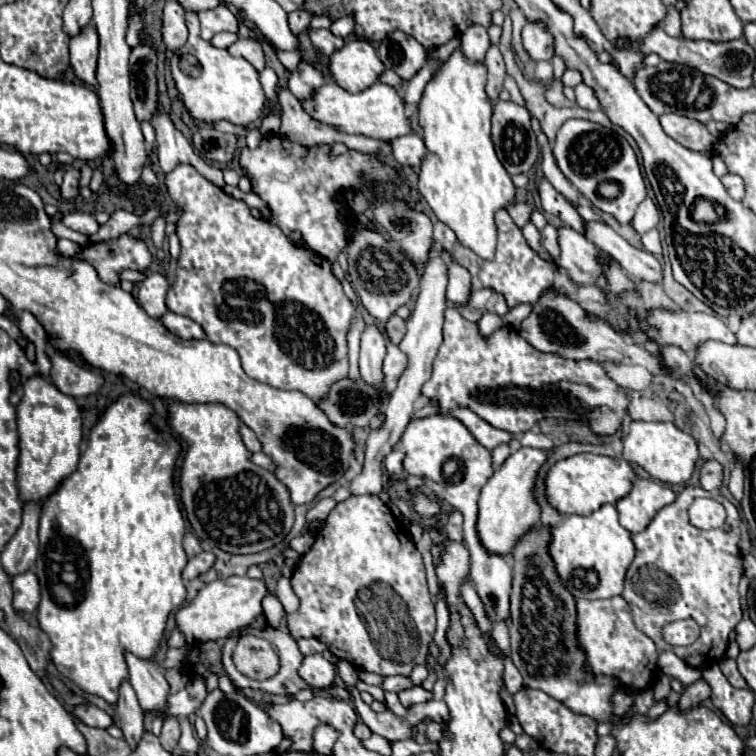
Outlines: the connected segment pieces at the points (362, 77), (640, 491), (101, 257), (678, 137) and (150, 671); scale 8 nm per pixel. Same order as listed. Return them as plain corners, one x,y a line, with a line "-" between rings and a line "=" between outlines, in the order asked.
350,40
330,54
330,78
346,92
360,92
372,86
384,72
384,64
376,58
376,50
368,40
=
636,478
632,482
630,494
620,498
616,502
616,510
620,514
620,524
630,532
642,532
650,520
656,516
658,510
672,504
676,500
676,494
670,486
650,480
650,478
=
128,234
112,242
92,242
78,254
80,260
90,262
100,278
108,284
118,284
118,272
124,268
146,270
152,262
148,246
=
662,114
660,124
664,132
674,138
684,148
690,148
694,152
706,152
714,148
716,138
708,132
708,128
692,118
678,116
678,114
=
132,652
124,654
128,664
128,680
138,696
138,702
144,710
164,710
168,698
168,682
160,668
152,660
144,660
134,656

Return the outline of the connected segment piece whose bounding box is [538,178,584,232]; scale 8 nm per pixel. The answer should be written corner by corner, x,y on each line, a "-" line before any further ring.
546,178
538,184
538,194
540,194
540,200
542,200
542,208
544,208
546,212
558,216
566,226
582,232
582,222
584,222
584,220
582,220
580,214
568,204
568,200
566,200
560,192
556,192
556,190
552,188
552,184
550,184

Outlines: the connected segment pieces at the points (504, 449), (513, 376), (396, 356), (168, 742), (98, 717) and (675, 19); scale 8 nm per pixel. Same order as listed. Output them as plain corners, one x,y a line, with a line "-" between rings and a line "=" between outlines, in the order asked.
504,444
504,446
498,446
494,452
492,452
492,468
498,470
502,466
502,462
510,456
510,444
=
452,306
444,316
444,342
434,358
432,378
424,384
422,394
430,400
438,400
444,410
470,408
488,424
508,430
512,434
524,434
542,420
580,420
596,436
612,436
628,418
630,396
628,390
616,384
596,360
570,360
560,354
544,354
530,346
510,326
498,328
490,336
482,336
478,326
464,320
=
388,344
388,354
384,360
384,376
386,376
388,394
396,388
398,378
402,376
406,366
408,366
408,356
396,344
=
168,716
164,718
164,726
162,726
162,734
160,734
160,742
162,746
172,752
174,746
178,744
178,738
180,738
180,722
176,716
=
92,704
76,706
76,708
72,710
72,714
76,714
84,724
94,726
94,728
108,728
108,726
112,726
112,718
110,718
104,710
96,708
96,706
92,706
=
670,6
666,18
660,20
658,26
660,26
666,34
670,34
670,36
680,36
680,34
682,34
682,32
680,32
680,12
678,12
674,6

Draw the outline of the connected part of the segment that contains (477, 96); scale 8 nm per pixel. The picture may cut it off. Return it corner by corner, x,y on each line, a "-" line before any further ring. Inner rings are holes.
456,48
446,62
440,64
432,80
426,84
426,90
420,100
420,126
424,132
426,156
422,160
420,176
418,176
418,192
426,198
428,206
434,210
436,218
450,226
458,240
480,254
482,258
492,260
496,248
496,226
494,226
494,212
498,208
506,208
516,194
516,188
502,168
500,160
496,158
494,144
490,140
490,116
492,116
492,102
486,94
486,64
484,62
470,62
462,48

